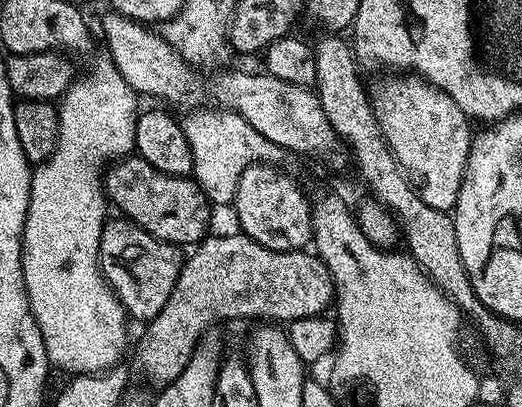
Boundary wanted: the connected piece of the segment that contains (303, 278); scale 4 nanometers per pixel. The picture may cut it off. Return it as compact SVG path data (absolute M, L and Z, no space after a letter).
M235 232L236 234L226 234L224 236L214 236L214 234L205 237L190 253L189 258L183 261L180 267L178 280L175 282L174 291L170 292L170 300L166 300L166 308L162 308L162 312L158 312L158 316L154 316L152 321L143 327L144 335L140 338L140 343L136 346L136 366L156 385L156 388L169 386L174 379L182 372L182 368L186 368L186 364L190 364L190 356L194 352L197 342L213 329L215 322L224 322L227 318L260 318L256 320L267 320L272 324L287 324L294 320L302 320L306 316L314 316L315 314L323 315L324 310L333 305L334 291L332 288L332 277L326 268L326 264L317 258L315 253L309 252L307 249L302 250L274 250L266 248L265 245L258 244L252 237L246 236L243 232Z

